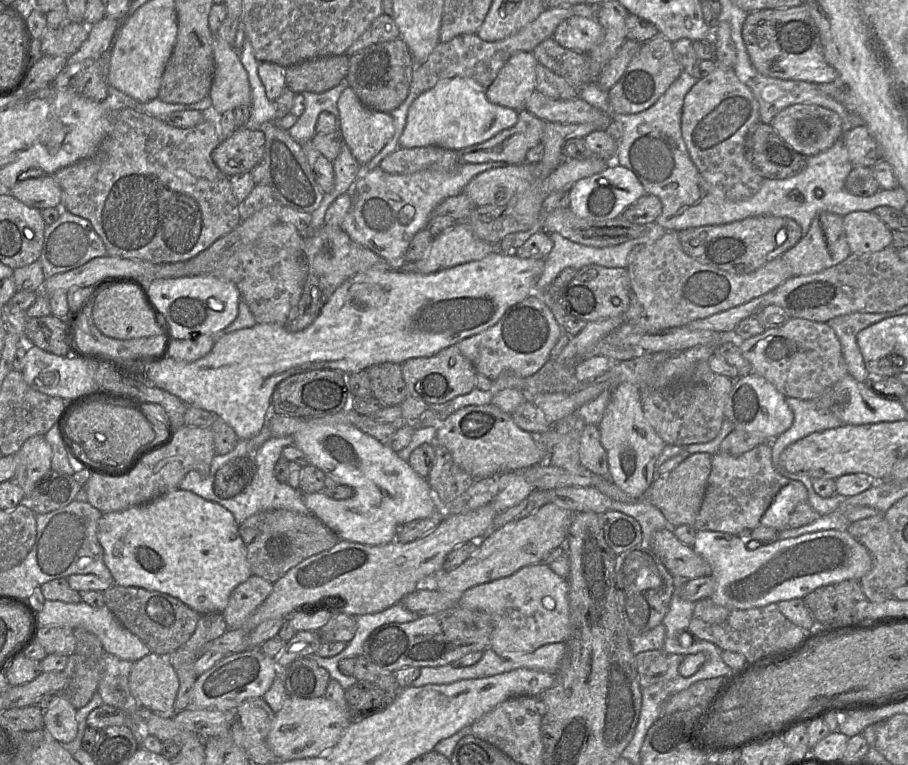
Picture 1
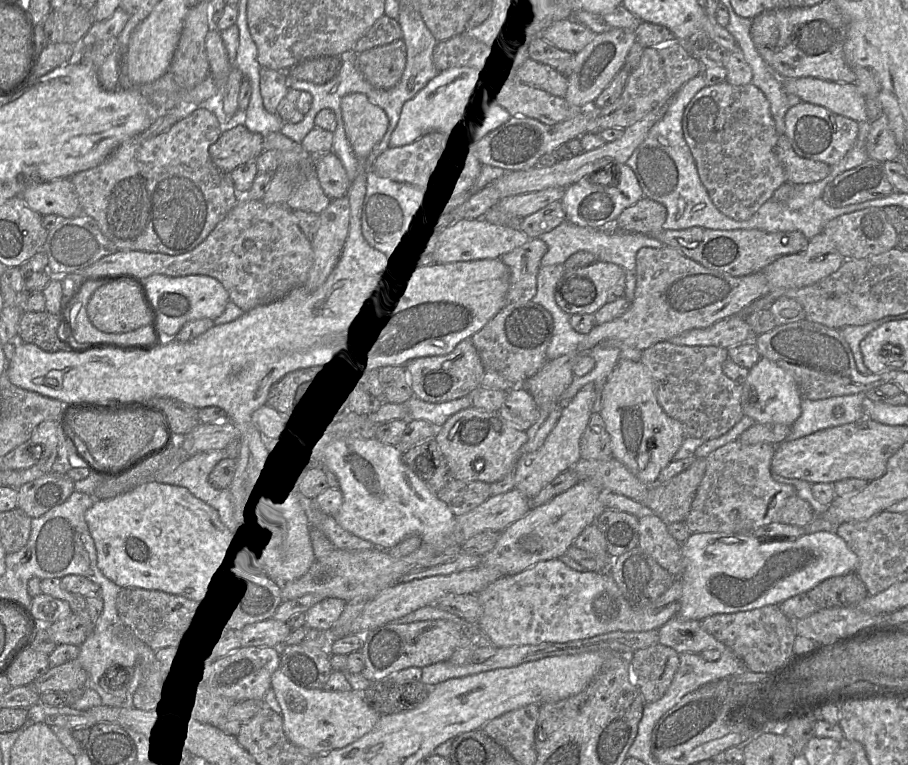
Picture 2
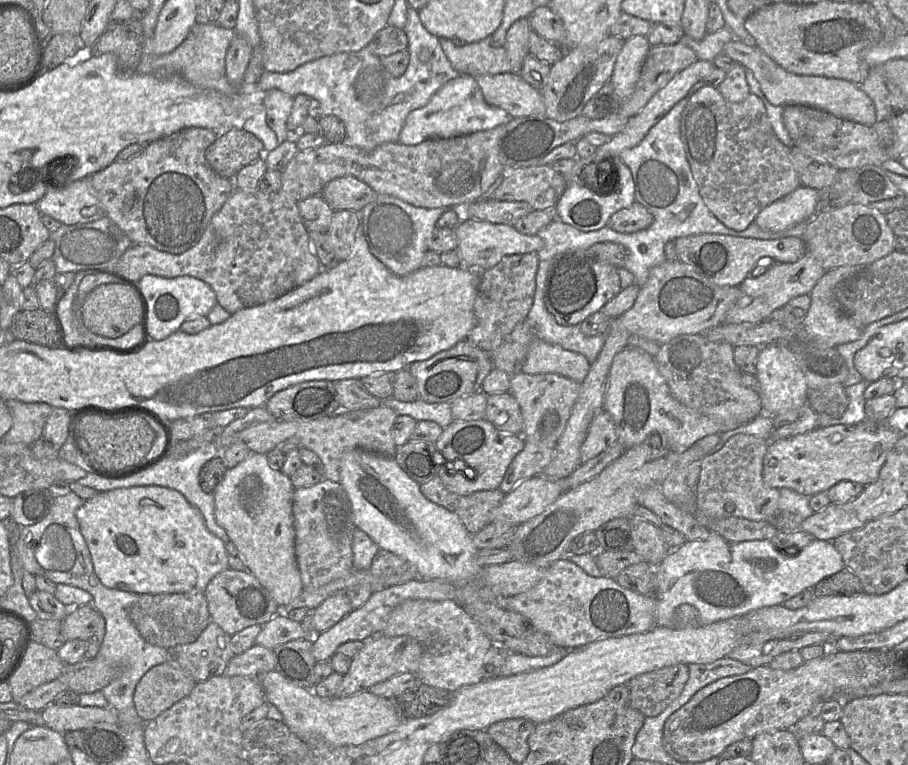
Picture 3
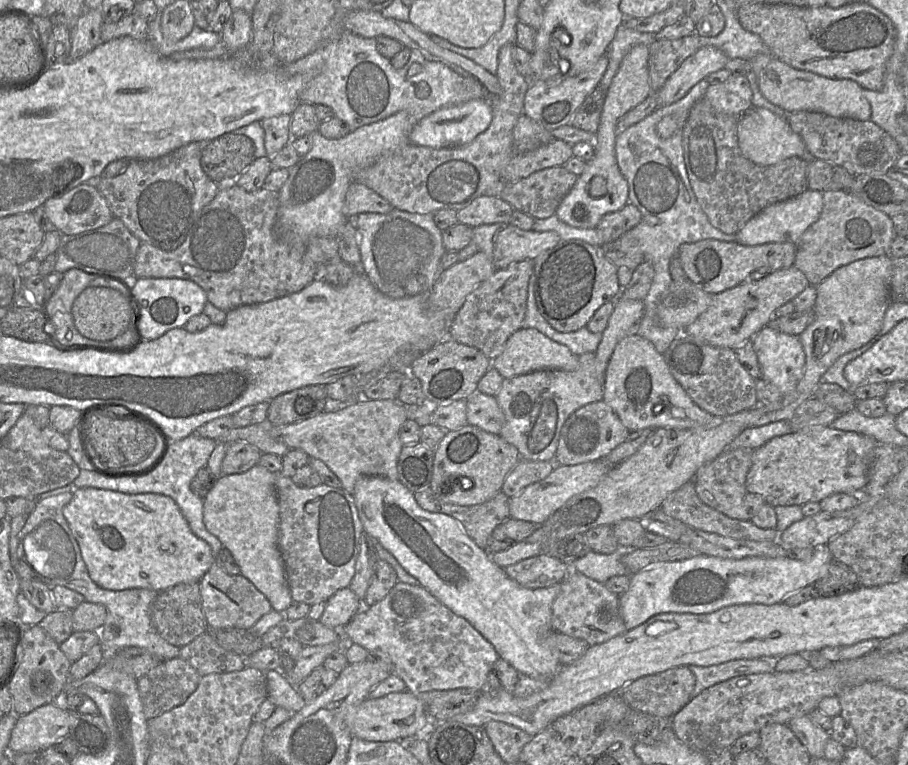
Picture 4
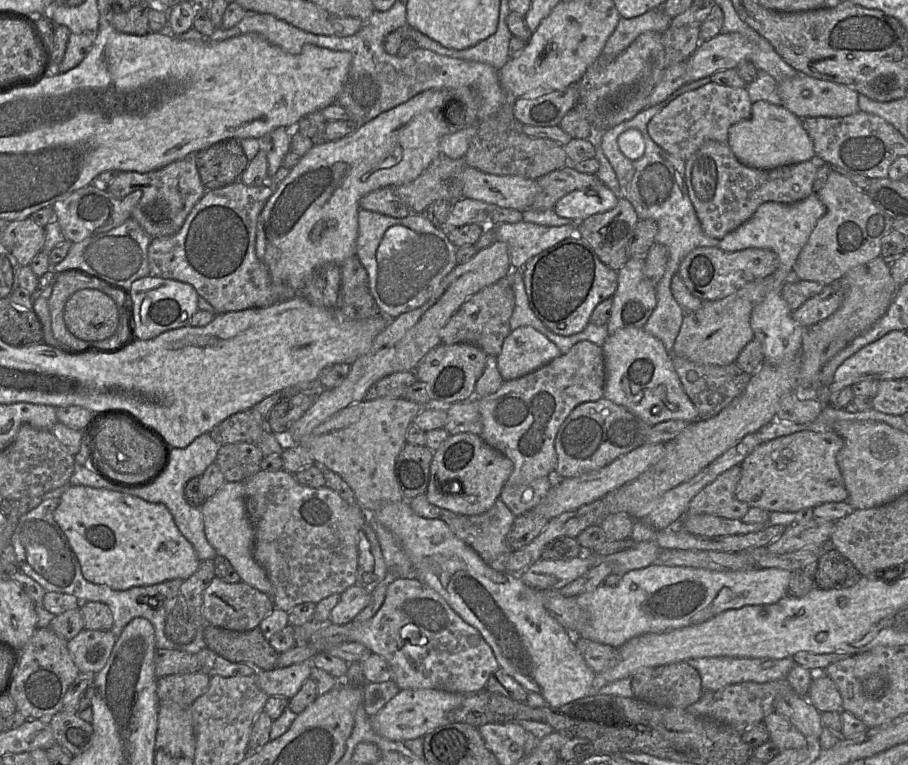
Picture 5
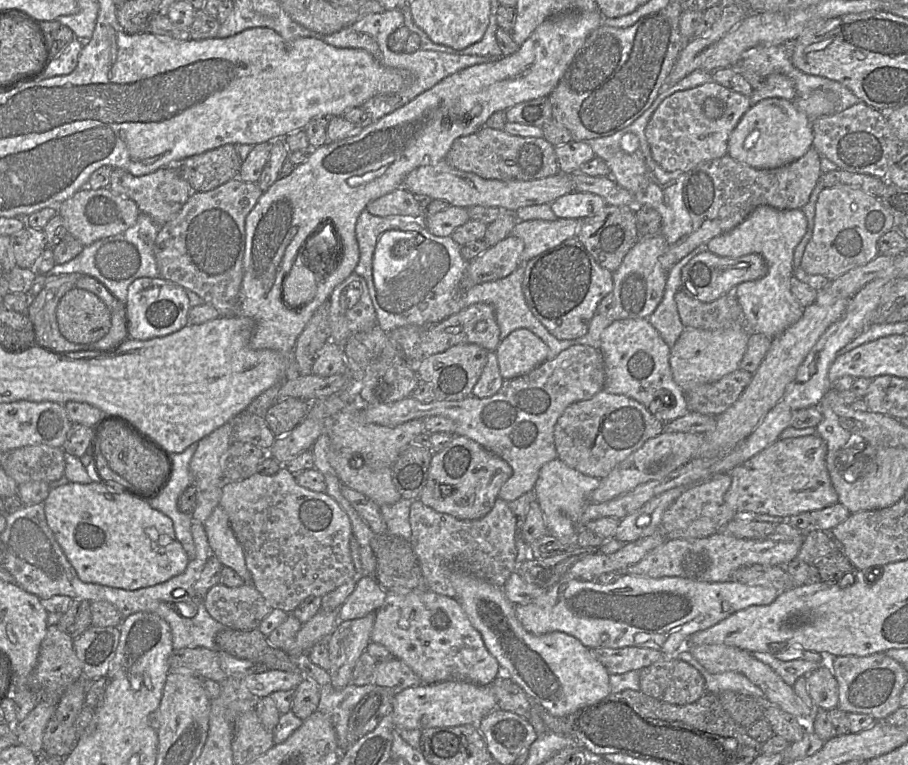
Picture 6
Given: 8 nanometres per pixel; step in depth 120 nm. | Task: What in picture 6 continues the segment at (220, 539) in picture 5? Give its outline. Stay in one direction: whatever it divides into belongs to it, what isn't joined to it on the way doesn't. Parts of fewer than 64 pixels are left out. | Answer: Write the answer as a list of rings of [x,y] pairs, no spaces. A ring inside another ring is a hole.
[[[220,505],[206,519],[204,528],[214,556],[224,566],[236,571],[245,583],[251,583],[251,573],[246,566],[243,549],[230,526],[226,511]]]

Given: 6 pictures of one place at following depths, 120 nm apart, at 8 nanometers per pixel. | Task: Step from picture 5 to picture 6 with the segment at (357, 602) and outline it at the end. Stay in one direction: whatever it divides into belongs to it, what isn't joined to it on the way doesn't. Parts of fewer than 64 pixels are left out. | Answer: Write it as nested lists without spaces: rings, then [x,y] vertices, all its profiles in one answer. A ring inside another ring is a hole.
[[[359,575],[354,591],[337,610],[339,621],[359,619],[375,613],[384,603],[386,594],[374,576]]]

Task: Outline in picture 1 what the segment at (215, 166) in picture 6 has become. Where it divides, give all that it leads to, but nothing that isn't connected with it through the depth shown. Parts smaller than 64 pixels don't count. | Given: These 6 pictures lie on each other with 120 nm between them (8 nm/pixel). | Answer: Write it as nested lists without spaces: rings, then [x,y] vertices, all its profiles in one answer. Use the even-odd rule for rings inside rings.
[[[239,127],[228,138],[222,138],[211,155],[219,170],[227,177],[231,177],[251,172],[262,162],[264,154],[264,133]]]

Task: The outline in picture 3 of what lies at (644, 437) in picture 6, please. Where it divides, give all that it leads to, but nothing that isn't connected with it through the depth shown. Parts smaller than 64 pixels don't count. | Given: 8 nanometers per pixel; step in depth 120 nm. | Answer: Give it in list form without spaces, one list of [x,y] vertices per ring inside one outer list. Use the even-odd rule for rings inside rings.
[[[602,409],[593,419],[580,448],[581,463],[597,457],[606,448],[618,442],[616,426],[610,414]]]

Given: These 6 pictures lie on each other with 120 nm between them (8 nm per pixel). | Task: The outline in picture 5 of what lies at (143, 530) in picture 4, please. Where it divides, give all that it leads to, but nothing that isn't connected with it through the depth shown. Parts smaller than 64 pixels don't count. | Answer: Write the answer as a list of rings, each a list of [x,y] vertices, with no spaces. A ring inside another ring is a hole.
[[[71,486],[63,495],[59,498],[60,502],[56,507],[53,517],[58,523],[64,534],[66,535],[71,548],[76,554],[83,577],[95,584],[107,585],[114,590],[128,590],[136,586],[148,586],[153,584],[159,584],[165,581],[181,579],[186,580],[192,576],[197,569],[201,561],[199,560],[192,544],[181,534],[172,514],[168,508],[162,503],[151,503],[141,499],[140,497],[124,494],[117,491],[112,491],[104,488],[94,488],[88,486]]]

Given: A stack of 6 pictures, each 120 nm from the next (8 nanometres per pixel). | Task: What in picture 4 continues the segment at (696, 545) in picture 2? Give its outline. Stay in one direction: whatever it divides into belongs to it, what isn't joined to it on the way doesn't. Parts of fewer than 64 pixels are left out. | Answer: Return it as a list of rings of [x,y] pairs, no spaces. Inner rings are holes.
[[[827,545],[816,548],[810,561],[747,557],[739,560],[699,554],[695,557],[652,565],[630,576],[628,590],[619,596],[626,631],[662,613],[706,614],[739,604],[772,605],[822,578],[833,557]]]

